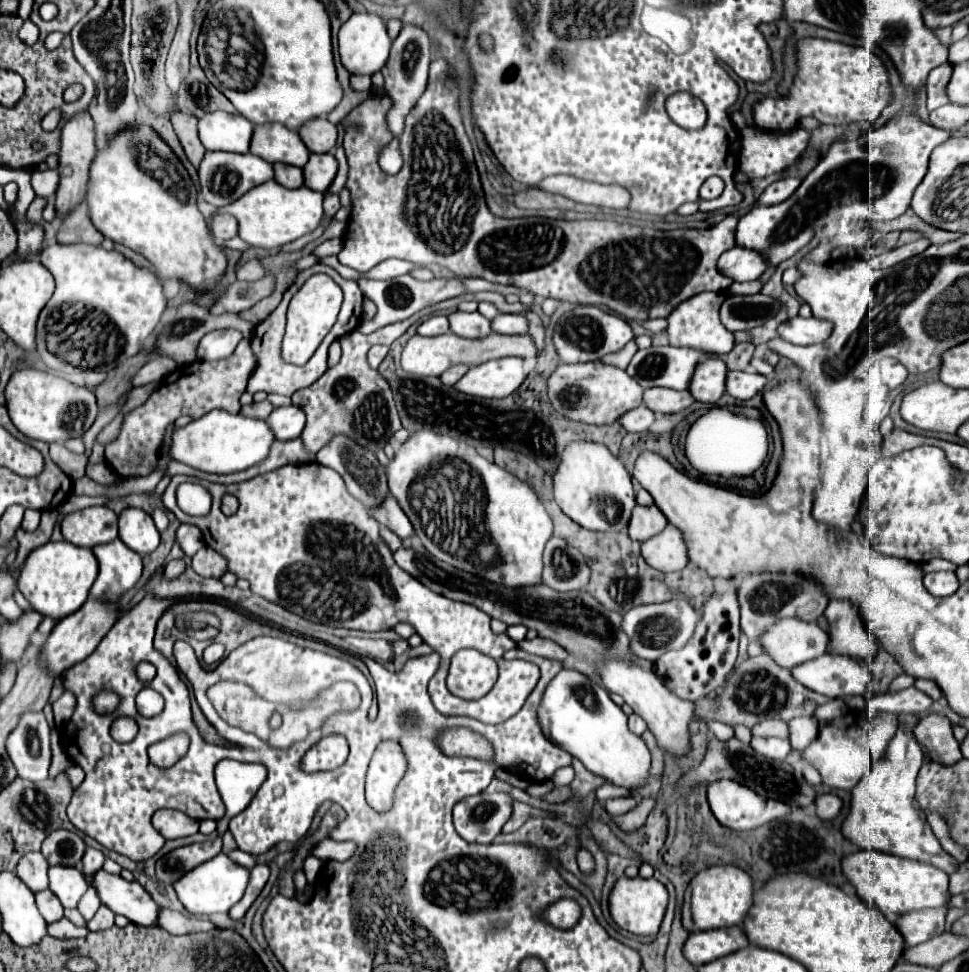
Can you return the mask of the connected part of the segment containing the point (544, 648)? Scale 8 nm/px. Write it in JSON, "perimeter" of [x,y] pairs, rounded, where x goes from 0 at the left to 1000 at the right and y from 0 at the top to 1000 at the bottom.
{"perimeter":[[[562,656],[538,658],[538,660],[534,663],[534,667],[542,669],[542,671],[546,671],[546,673],[558,675],[558,677],[567,677],[567,679],[579,679],[579,681],[581,681],[581,679],[587,675],[587,671],[585,671],[581,665],[577,665],[577,663],[569,660],[569,658],[562,658]]]}

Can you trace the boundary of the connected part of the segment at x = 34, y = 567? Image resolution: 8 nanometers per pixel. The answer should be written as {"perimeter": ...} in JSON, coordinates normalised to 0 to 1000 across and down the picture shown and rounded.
{"perimeter":[[[67,556],[63,558],[49,558],[36,564],[22,586],[18,597],[22,611],[32,619],[34,628],[51,634],[55,638],[63,638],[75,632],[92,613],[92,605],[100,595],[100,576],[94,564],[82,564]]]}

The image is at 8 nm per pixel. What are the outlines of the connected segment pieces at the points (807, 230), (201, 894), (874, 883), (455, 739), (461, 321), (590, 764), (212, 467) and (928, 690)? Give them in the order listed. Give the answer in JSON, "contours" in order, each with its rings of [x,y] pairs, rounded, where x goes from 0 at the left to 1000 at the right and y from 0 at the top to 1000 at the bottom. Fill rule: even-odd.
{"contours":[[[[936,109],[913,130],[891,138],[882,146],[860,146],[851,163],[833,179],[818,202],[798,212],[781,210],[763,224],[761,251],[789,261],[802,274],[833,253],[851,233],[886,226],[924,226],[934,220],[944,193],[957,177],[959,158],[977,144],[977,136],[959,130],[942,113],[942,109]]],[[[224,879],[222,883],[205,889],[203,893],[199,893],[197,897],[193,897],[193,901],[189,901],[187,905],[183,905],[179,909],[187,930],[201,942],[207,940],[224,940],[224,938],[236,938],[238,932],[243,932],[255,914],[257,907],[257,895],[243,889],[234,879]]],[[[884,874],[870,883],[870,897],[874,905],[884,914],[886,922],[911,938],[911,942],[920,949],[926,942],[940,938],[940,936],[955,936],[955,934],[973,934],[981,926],[979,918],[979,901],[965,891],[926,883],[920,879],[903,877],[903,874]]],[[[465,749],[453,757],[453,767],[461,778],[490,778],[490,780],[507,780],[507,765],[484,749]]],[[[467,321],[463,323],[463,340],[478,348],[503,348],[509,344],[507,331],[494,321]]],[[[581,687],[564,706],[556,730],[554,730],[556,745],[560,745],[560,753],[567,757],[569,763],[591,776],[591,780],[598,780],[606,792],[612,796],[622,798],[635,809],[645,811],[659,811],[668,802],[668,792],[672,786],[670,772],[666,763],[649,753],[647,749],[647,737],[645,733],[628,718],[626,710],[618,706],[616,702],[608,700],[604,693]],[[610,706],[614,712],[614,728],[608,730],[600,724],[593,710]]],[[[218,422],[205,432],[197,432],[191,440],[185,440],[179,447],[176,469],[179,473],[185,473],[209,486],[238,488],[271,475],[278,469],[282,455],[284,447],[280,447],[280,440],[273,432],[255,430],[251,426],[238,426],[234,422]]],[[[948,698],[948,700],[944,702],[944,708],[948,708],[950,712],[955,712],[957,716],[961,716],[963,720],[969,720],[969,718],[973,716],[971,708],[969,708],[963,700],[953,700],[953,698]]]]}

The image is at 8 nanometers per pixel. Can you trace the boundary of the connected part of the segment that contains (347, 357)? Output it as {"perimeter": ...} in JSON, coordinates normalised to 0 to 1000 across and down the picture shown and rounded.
{"perimeter":[[[467,307],[467,309],[455,311],[455,313],[437,317],[432,323],[426,323],[418,331],[401,333],[401,335],[397,335],[397,337],[393,337],[381,346],[375,346],[368,340],[364,340],[362,344],[356,344],[352,348],[354,364],[352,364],[350,374],[340,379],[325,395],[307,401],[300,409],[302,416],[311,418],[317,426],[317,436],[315,436],[313,447],[311,447],[313,459],[319,465],[327,467],[342,453],[344,447],[352,444],[352,447],[358,447],[360,451],[368,453],[373,459],[377,459],[385,465],[389,461],[395,461],[401,455],[401,451],[414,440],[414,432],[412,432],[412,426],[408,420],[408,412],[406,412],[401,393],[395,387],[391,387],[391,383],[389,383],[389,387],[385,387],[385,379],[379,372],[379,360],[385,354],[404,354],[432,327],[443,325],[443,323],[453,321],[453,319],[459,319],[459,317],[465,317],[465,315],[472,315],[472,313],[474,311],[470,311],[470,307]]]}

